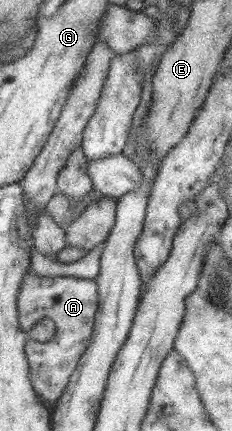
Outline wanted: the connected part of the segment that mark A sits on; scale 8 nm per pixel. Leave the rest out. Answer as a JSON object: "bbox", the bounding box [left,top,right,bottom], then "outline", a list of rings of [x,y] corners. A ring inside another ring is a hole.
{"bbox":[16,273,99,406],"outline":[[[31,273],[25,274],[16,299],[19,329],[33,331],[43,317],[51,319],[55,326],[53,337],[48,341],[32,334],[23,345],[32,389],[42,402],[51,406],[63,393],[71,372],[77,366],[79,356],[89,343],[99,299],[93,279],[38,277],[31,276]]]}

